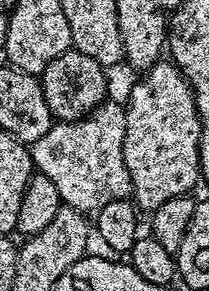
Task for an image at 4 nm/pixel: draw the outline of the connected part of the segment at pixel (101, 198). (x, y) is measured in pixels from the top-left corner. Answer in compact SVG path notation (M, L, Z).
M106 99L78 121L57 121L49 126L47 135L43 139L32 142L33 168L36 172L47 175L51 183L55 183L61 196L62 206L78 209L89 215L103 208L112 201L124 201L131 193L131 179L127 175L127 167L123 163L123 135L127 127L124 104L116 105L112 99Z

